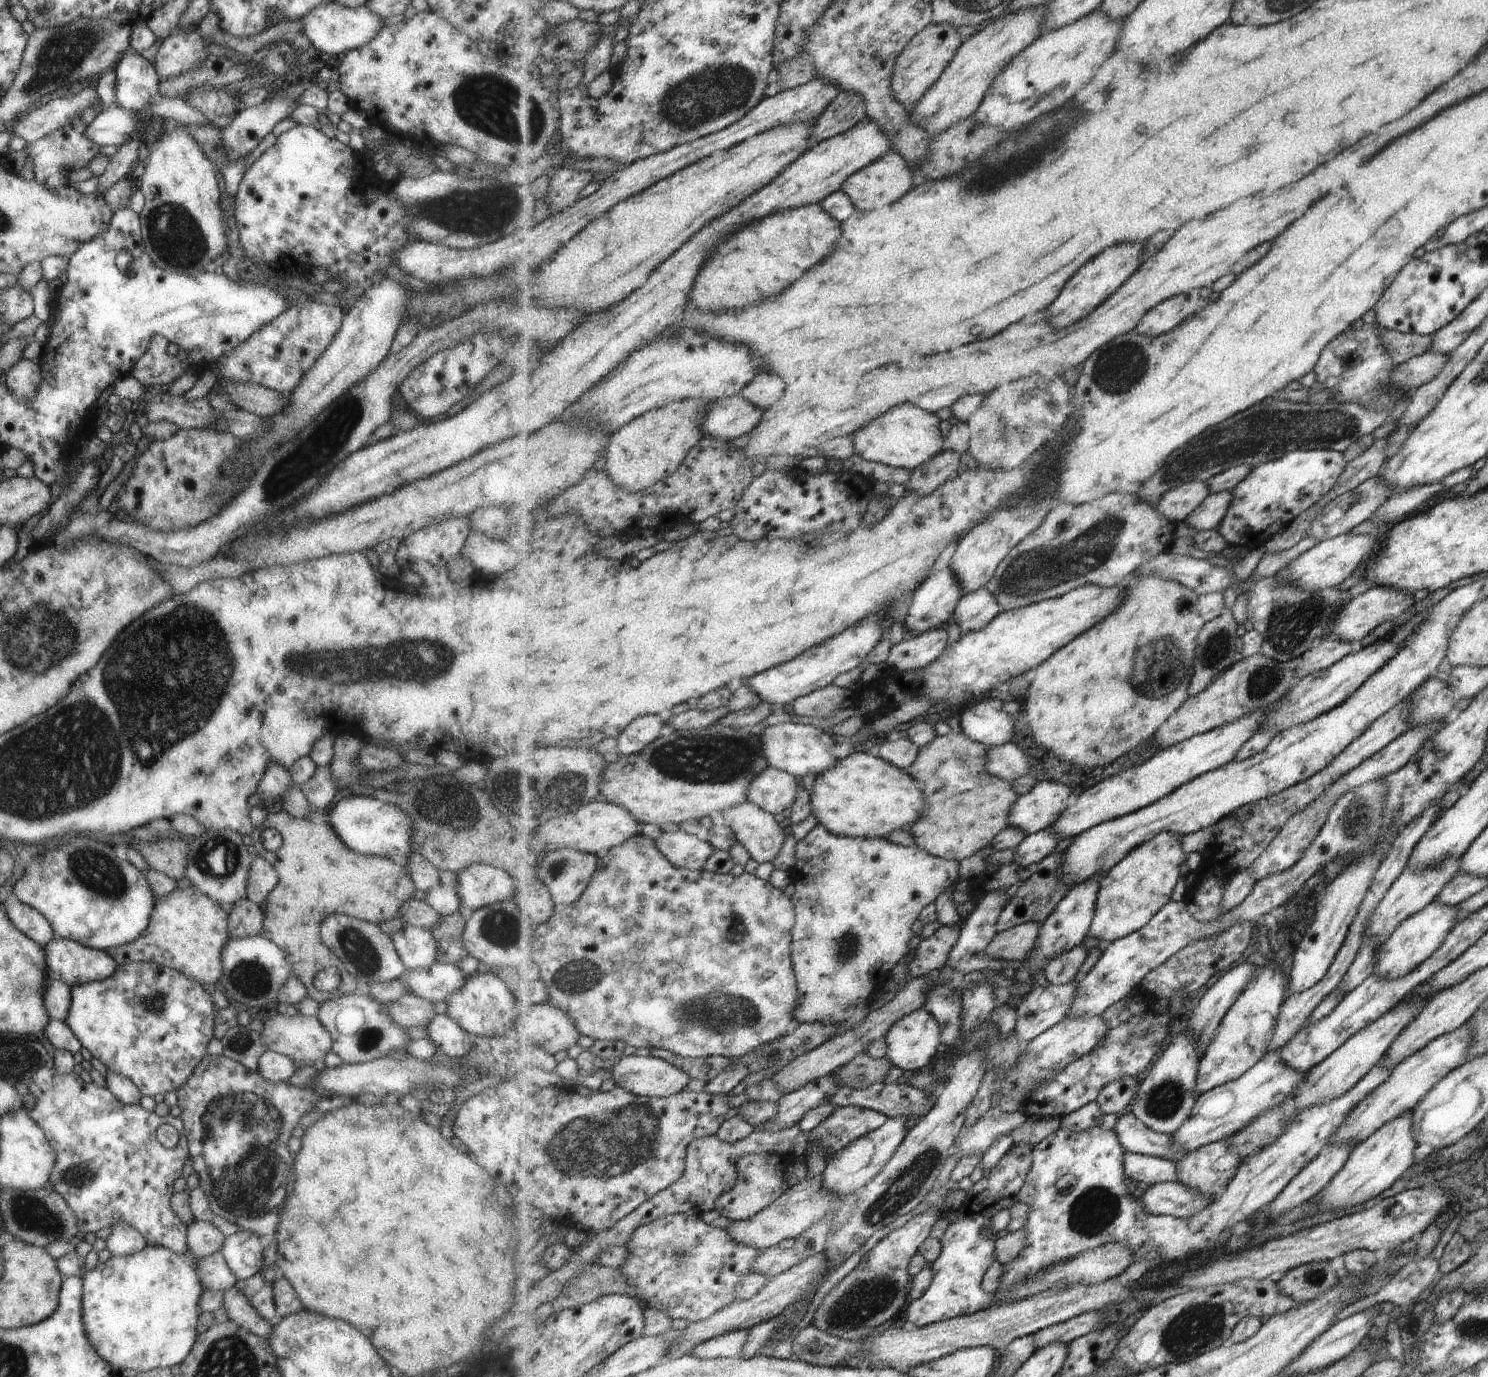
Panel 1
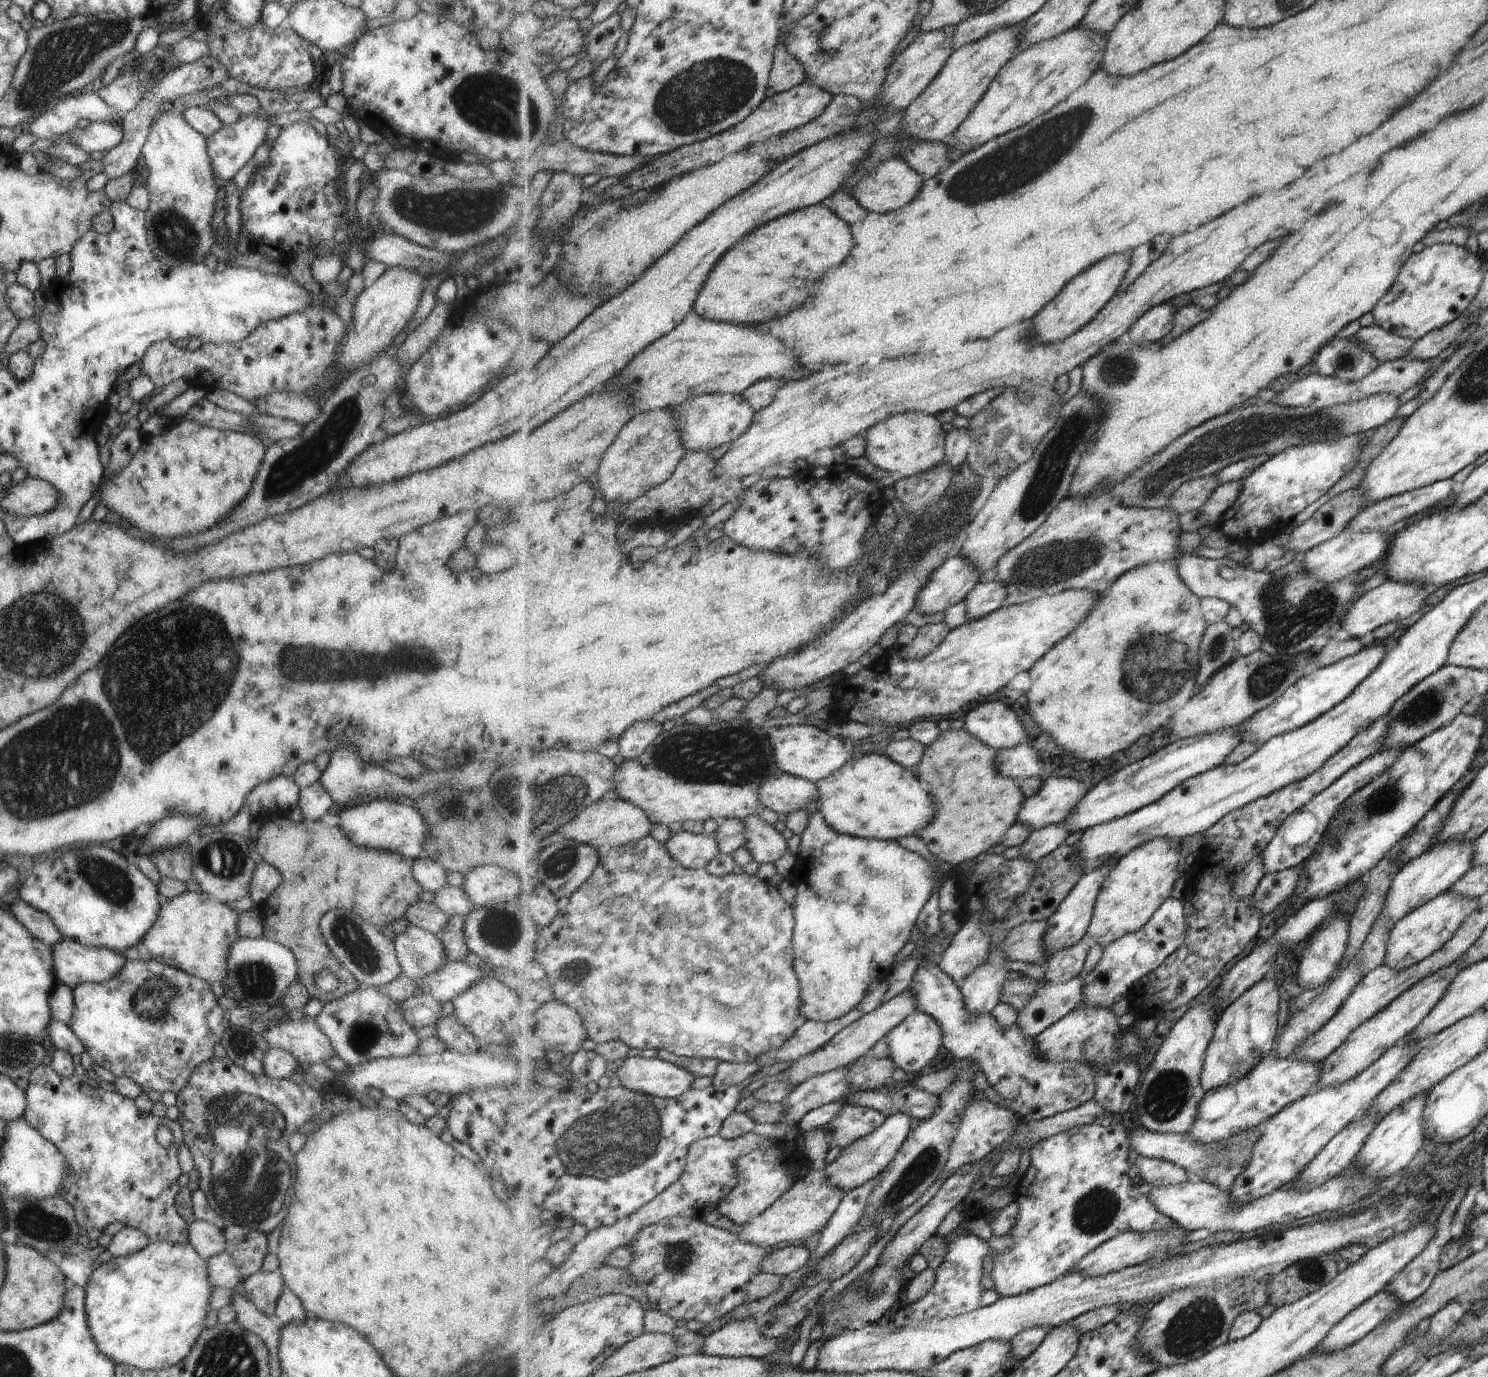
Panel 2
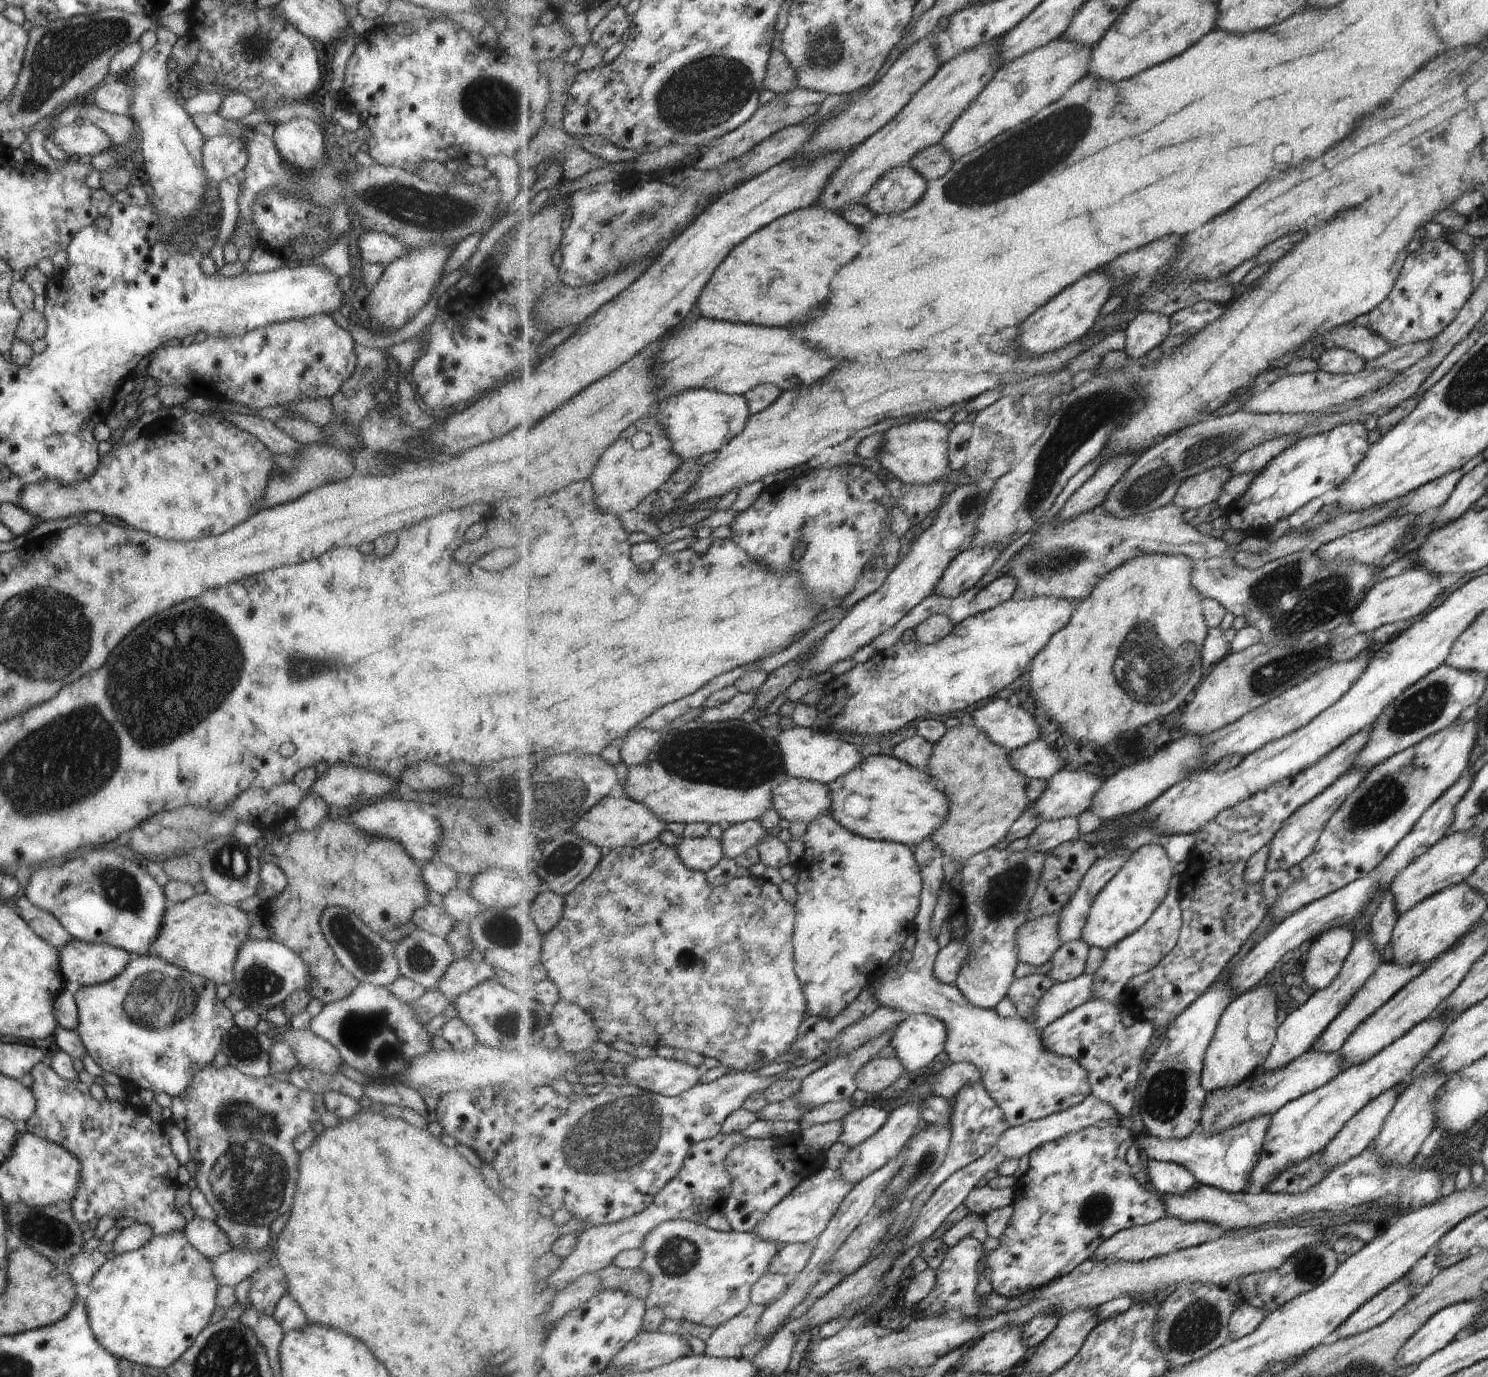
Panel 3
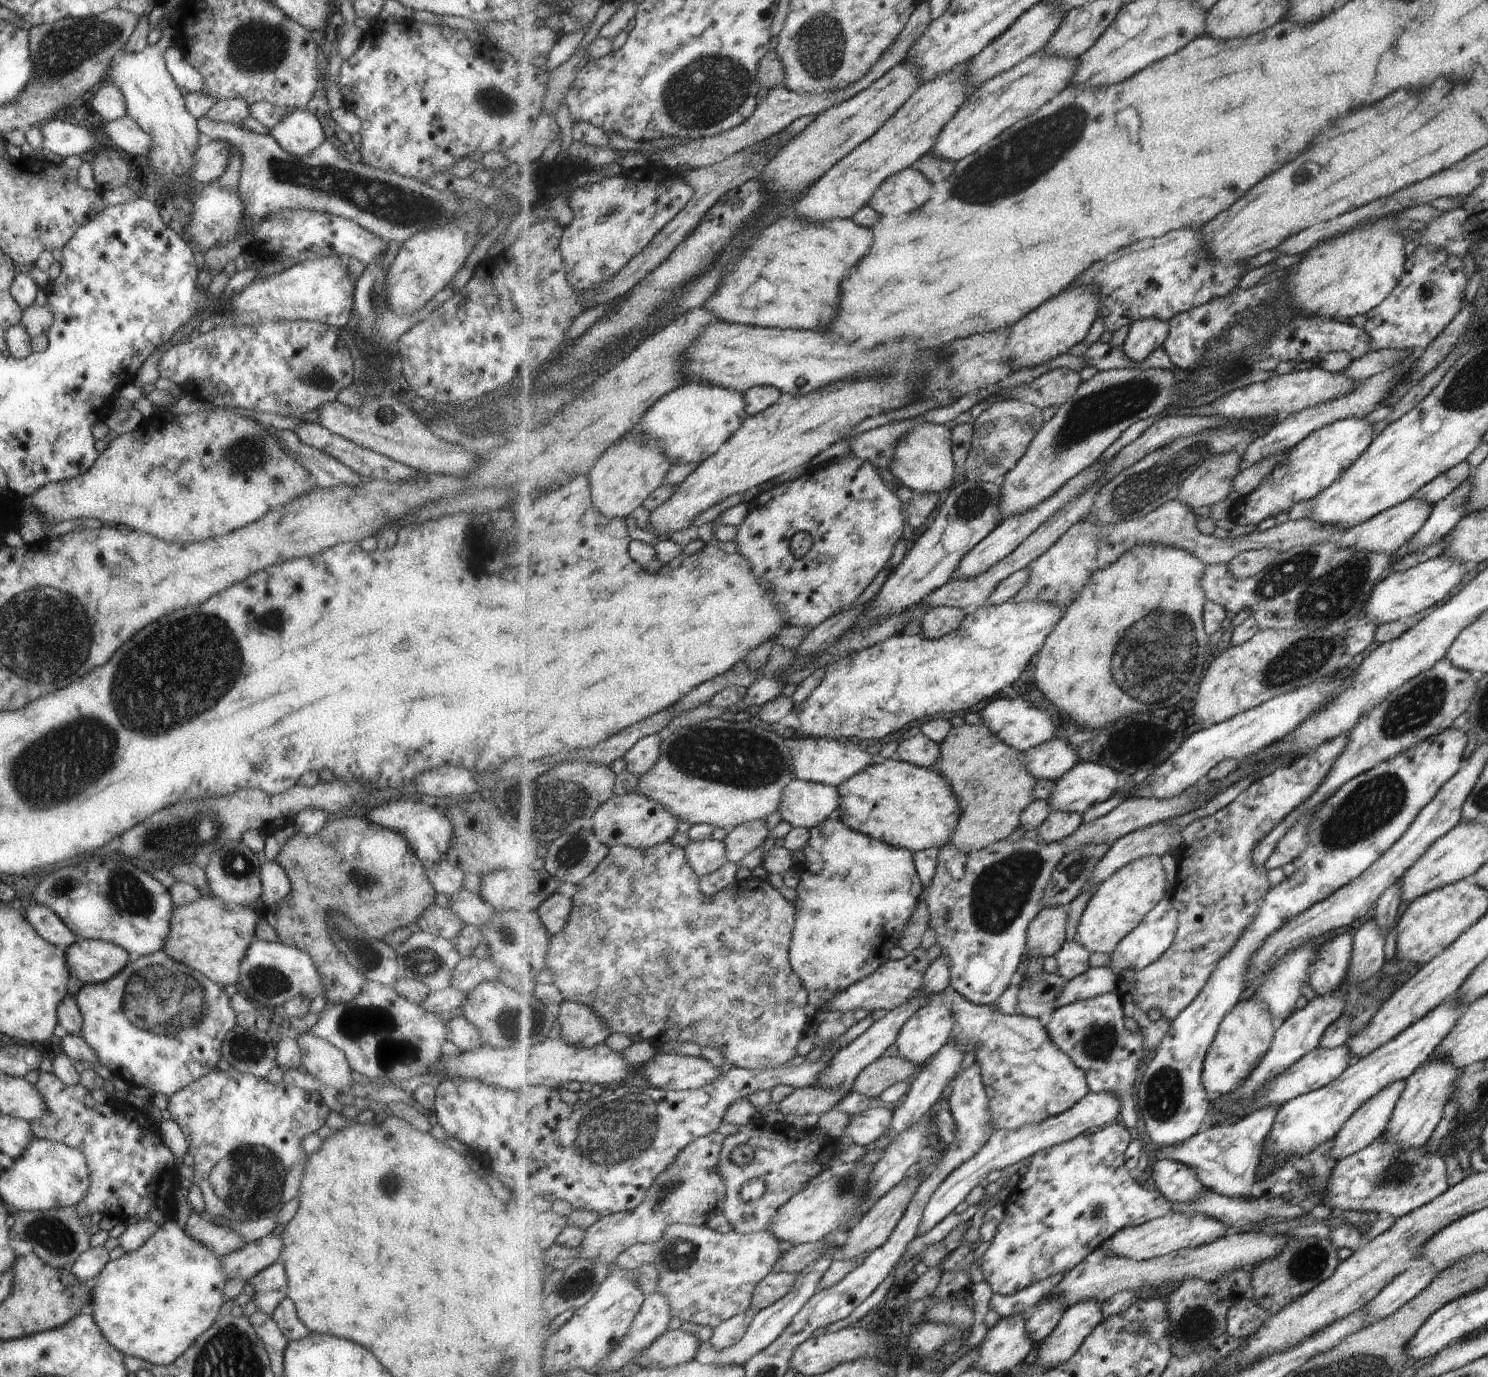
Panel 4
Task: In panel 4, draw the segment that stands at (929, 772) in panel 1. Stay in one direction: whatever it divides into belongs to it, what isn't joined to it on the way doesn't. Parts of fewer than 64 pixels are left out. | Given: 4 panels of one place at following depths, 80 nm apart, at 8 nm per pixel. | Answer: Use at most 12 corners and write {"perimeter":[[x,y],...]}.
{"perimeter":[[983,722],[952,728],[934,769],[962,808],[947,844],[1005,841],[1035,801],[1023,752]]}

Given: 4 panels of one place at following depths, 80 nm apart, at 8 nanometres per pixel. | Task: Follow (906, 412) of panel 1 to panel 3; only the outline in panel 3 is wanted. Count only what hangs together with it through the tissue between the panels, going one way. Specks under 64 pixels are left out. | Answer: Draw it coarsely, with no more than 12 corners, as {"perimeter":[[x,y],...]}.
{"perimeter":[[913,419],[883,434],[876,460],[901,484],[951,471],[951,430]]}

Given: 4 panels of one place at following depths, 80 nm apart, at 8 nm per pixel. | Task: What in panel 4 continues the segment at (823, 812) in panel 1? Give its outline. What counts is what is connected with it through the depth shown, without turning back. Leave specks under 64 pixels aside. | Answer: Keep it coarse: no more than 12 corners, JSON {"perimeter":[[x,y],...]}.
{"perimeter":[[881,760],[838,787],[875,804],[838,818],[912,853],[945,846],[962,808],[937,770]]}

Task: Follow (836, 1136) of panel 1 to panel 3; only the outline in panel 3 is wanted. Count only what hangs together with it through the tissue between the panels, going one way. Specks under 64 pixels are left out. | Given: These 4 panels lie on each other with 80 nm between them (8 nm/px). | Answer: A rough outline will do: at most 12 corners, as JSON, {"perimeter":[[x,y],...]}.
{"perimeter":[[874,1103],[842,1118],[839,1142],[852,1148],[871,1138],[890,1120]]}

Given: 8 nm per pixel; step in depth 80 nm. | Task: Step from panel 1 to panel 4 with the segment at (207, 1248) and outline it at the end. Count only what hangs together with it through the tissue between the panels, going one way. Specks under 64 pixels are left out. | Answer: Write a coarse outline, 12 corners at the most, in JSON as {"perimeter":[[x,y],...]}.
{"perimeter":[[195,1211],[184,1231],[216,1257],[245,1244],[229,1227]]}

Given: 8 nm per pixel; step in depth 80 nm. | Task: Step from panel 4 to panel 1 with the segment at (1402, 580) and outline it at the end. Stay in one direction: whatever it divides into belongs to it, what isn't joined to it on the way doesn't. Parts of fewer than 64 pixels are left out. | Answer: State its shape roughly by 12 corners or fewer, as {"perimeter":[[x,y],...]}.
{"perimeter":[[1381,585],[1339,610],[1328,632],[1361,640],[1421,600]]}

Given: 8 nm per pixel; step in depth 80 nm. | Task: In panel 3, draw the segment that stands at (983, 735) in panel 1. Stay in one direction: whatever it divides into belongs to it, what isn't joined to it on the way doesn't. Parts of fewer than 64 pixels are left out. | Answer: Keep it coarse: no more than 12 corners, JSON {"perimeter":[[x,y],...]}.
{"perimeter":[[996,699],[971,713],[1012,751],[1037,741],[1035,718],[1017,700]]}

